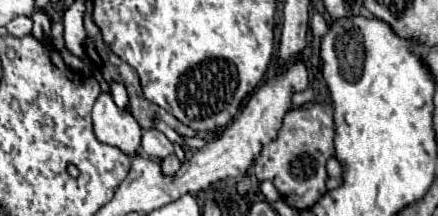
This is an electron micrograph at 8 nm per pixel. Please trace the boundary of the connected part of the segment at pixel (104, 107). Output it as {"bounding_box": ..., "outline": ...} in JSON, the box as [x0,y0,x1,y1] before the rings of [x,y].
{"bounding_box":[92,94,142,158],"outline":[[[110,94],[98,96],[92,110],[92,122],[94,134],[102,144],[116,146],[130,158],[140,154],[142,128],[130,112],[120,110],[114,104]]]}

